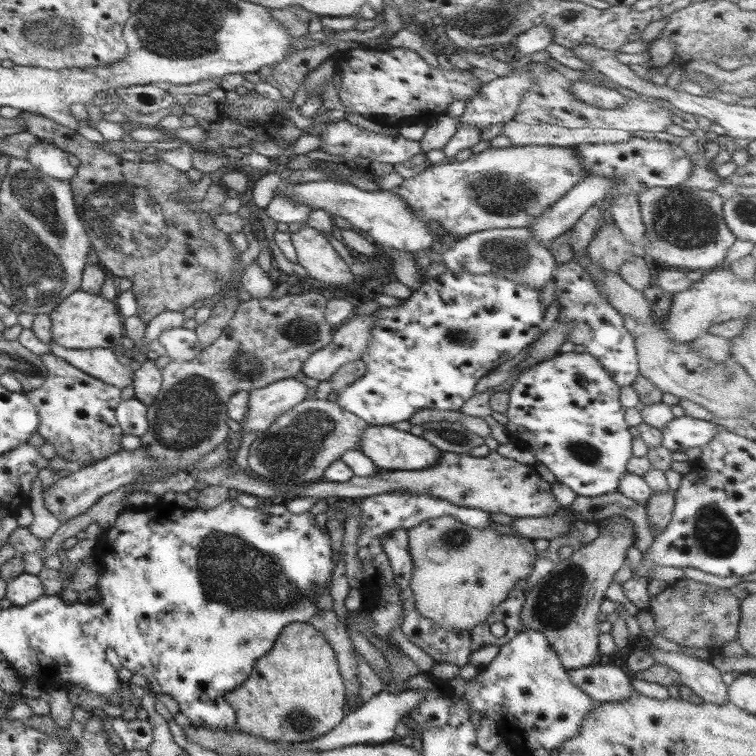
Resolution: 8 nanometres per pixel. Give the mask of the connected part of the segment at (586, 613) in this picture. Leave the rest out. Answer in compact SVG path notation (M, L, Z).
M613 517L598 537L581 548L575 548L569 557L561 558L555 563L554 570L543 575L526 593L520 611L523 628L535 630L545 637L565 669L575 670L597 661L599 605L604 599L604 591L613 582L614 574L625 564L625 551L633 542L631 521Z

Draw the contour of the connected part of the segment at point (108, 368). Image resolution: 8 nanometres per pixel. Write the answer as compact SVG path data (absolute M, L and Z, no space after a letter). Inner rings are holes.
M52 339L47 346L51 354L104 384L115 386L118 389L132 384L134 371L117 361L113 349L71 350L59 346Z

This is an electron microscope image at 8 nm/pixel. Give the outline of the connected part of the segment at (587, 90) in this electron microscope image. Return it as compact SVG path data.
M573 81L569 93L582 101L582 104L597 109L614 110L628 102L620 93L608 87L593 85L585 81Z

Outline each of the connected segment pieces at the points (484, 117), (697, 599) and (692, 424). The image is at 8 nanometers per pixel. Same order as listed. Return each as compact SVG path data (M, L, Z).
M527 70L517 75L494 76L491 81L479 86L479 91L466 103L465 111L458 118L458 127L470 125L481 132L491 125L499 124L499 122L507 123L512 121L522 95L529 89L531 84L533 84L533 75L527 73Z
M683 578L669 582L662 592L650 598L648 613L657 634L679 647L694 649L721 648L738 634L739 604L746 594L739 585L717 588Z
M673 417L661 428L660 445L671 452L684 452L687 448L700 448L713 438L715 423L689 418Z

